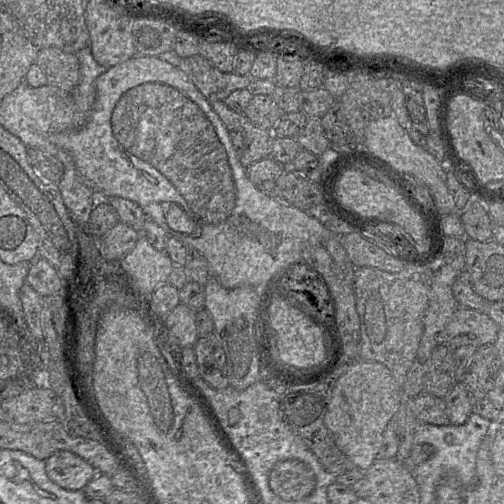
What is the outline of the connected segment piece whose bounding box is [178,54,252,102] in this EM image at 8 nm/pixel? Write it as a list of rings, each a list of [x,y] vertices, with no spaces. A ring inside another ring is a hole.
[[[200,54],[182,58],[178,68],[186,74],[188,79],[209,102],[224,101],[233,91],[247,88],[252,80],[249,75],[239,75],[235,72],[222,72]]]

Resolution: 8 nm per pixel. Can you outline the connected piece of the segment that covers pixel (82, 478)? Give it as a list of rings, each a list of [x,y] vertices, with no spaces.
[[[60,450],[45,460],[47,476],[58,486],[70,490],[82,490],[95,476],[95,469],[78,455]]]

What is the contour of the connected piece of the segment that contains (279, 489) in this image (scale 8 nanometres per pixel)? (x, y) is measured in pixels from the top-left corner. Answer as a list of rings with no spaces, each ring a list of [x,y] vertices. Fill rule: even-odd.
[[[283,460],[274,465],[269,475],[273,493],[285,501],[298,501],[315,488],[315,476],[308,465],[299,460]]]

